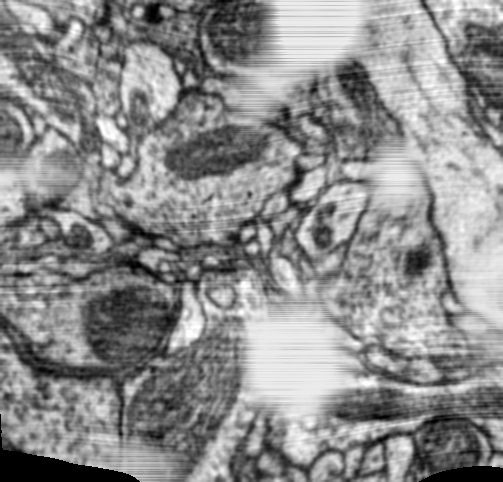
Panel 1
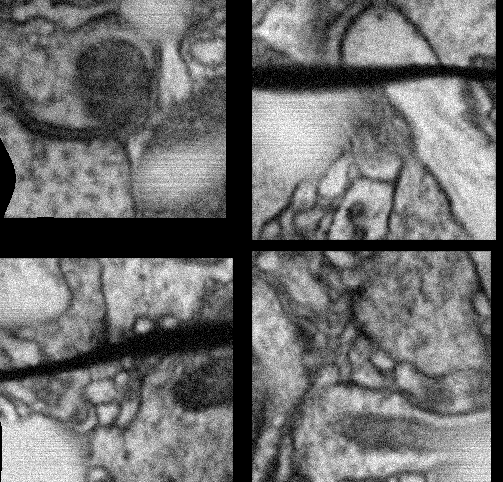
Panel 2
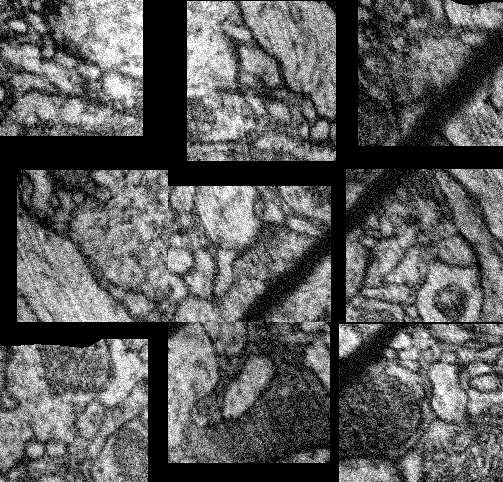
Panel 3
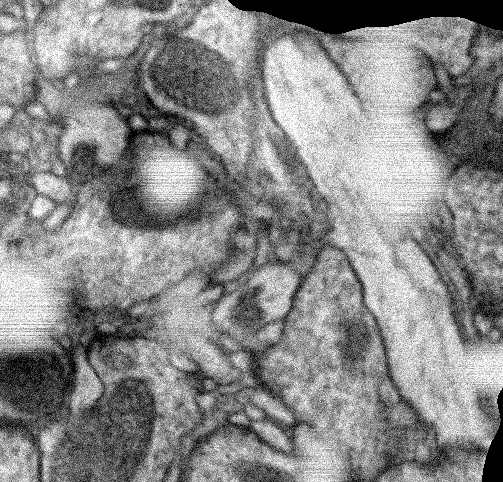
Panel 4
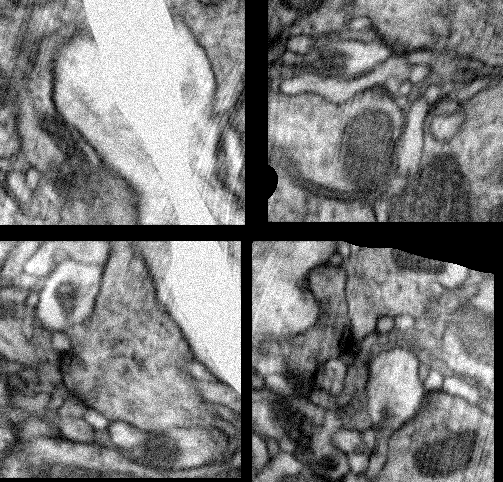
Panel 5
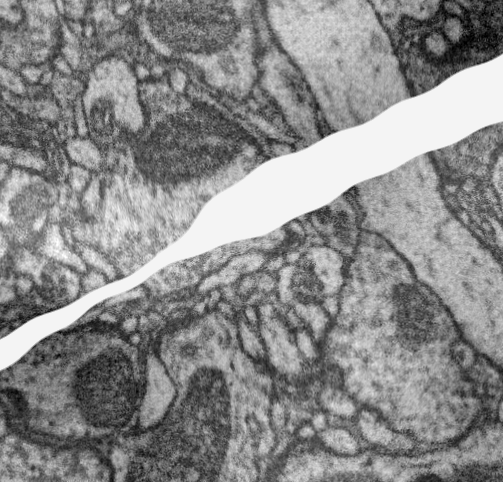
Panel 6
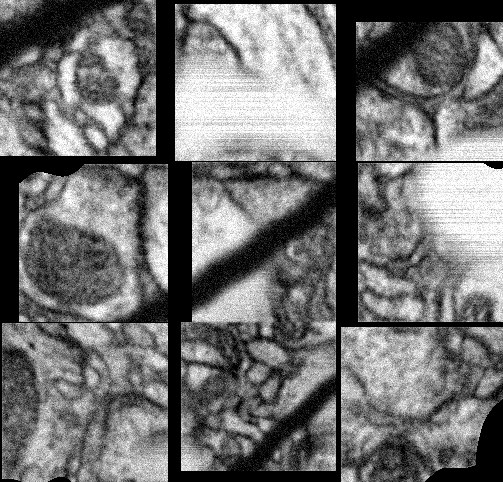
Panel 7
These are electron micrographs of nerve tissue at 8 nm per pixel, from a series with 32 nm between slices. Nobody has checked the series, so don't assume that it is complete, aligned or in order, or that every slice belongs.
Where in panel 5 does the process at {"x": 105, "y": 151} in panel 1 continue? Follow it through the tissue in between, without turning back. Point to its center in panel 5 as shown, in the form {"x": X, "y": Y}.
{"x": 359, "y": 462}

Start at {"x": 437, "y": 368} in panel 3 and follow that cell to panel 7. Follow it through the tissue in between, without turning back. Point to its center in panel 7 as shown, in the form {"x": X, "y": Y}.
{"x": 491, "y": 65}

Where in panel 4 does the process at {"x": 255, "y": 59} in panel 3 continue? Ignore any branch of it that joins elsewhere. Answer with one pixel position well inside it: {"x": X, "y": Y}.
{"x": 400, "y": 414}

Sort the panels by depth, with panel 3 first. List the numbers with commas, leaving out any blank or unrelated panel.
3, 5, 2, 1, 4, 6, 7

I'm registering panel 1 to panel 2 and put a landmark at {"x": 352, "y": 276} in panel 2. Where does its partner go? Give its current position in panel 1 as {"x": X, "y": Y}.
{"x": 319, "y": 263}

